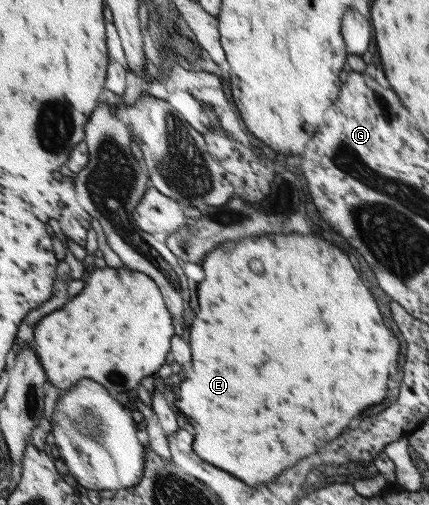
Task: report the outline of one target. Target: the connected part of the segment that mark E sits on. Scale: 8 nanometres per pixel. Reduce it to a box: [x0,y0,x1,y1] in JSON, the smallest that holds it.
[174,235,399,485]

